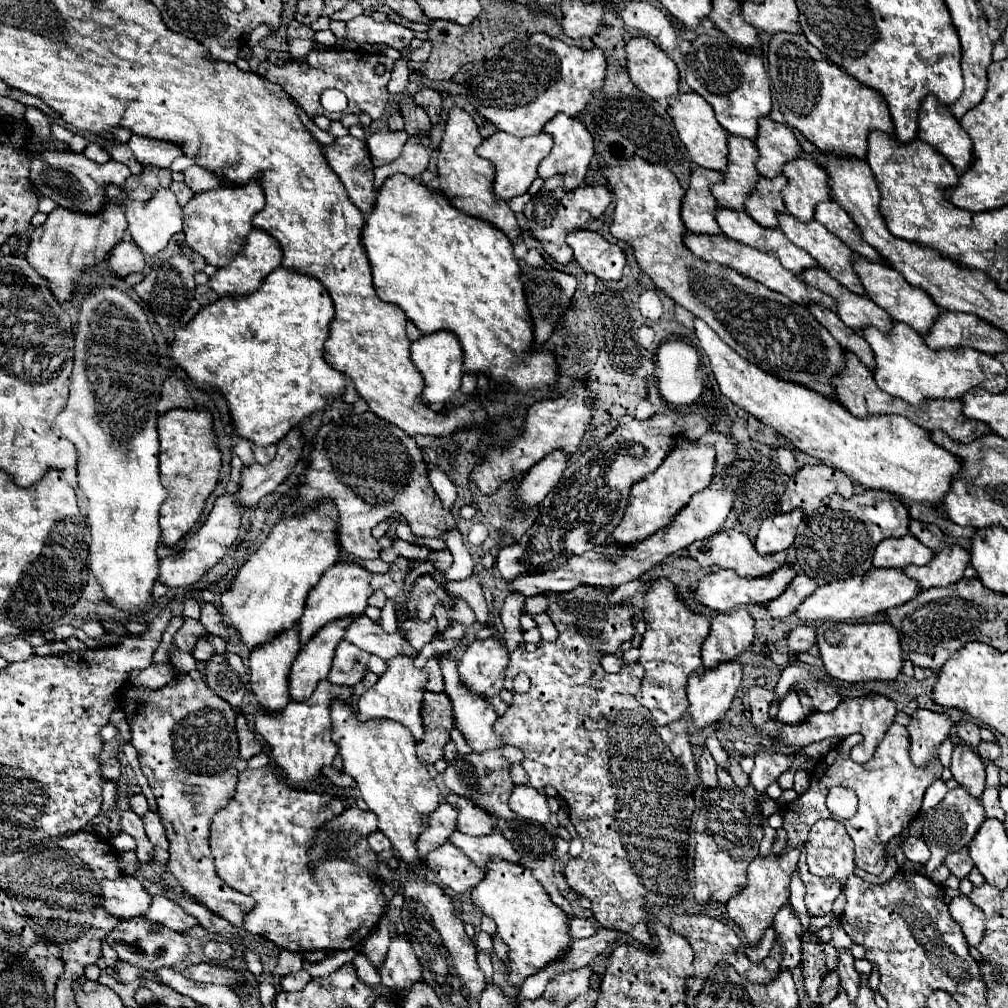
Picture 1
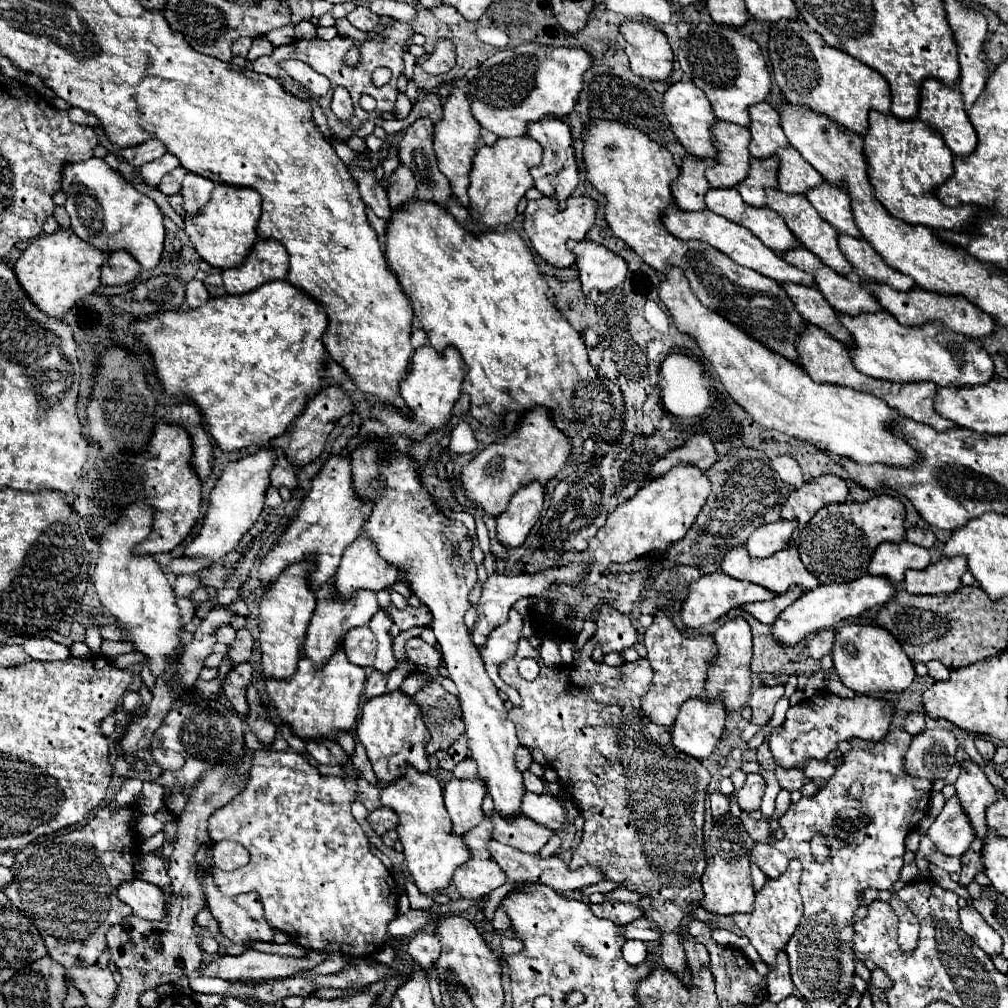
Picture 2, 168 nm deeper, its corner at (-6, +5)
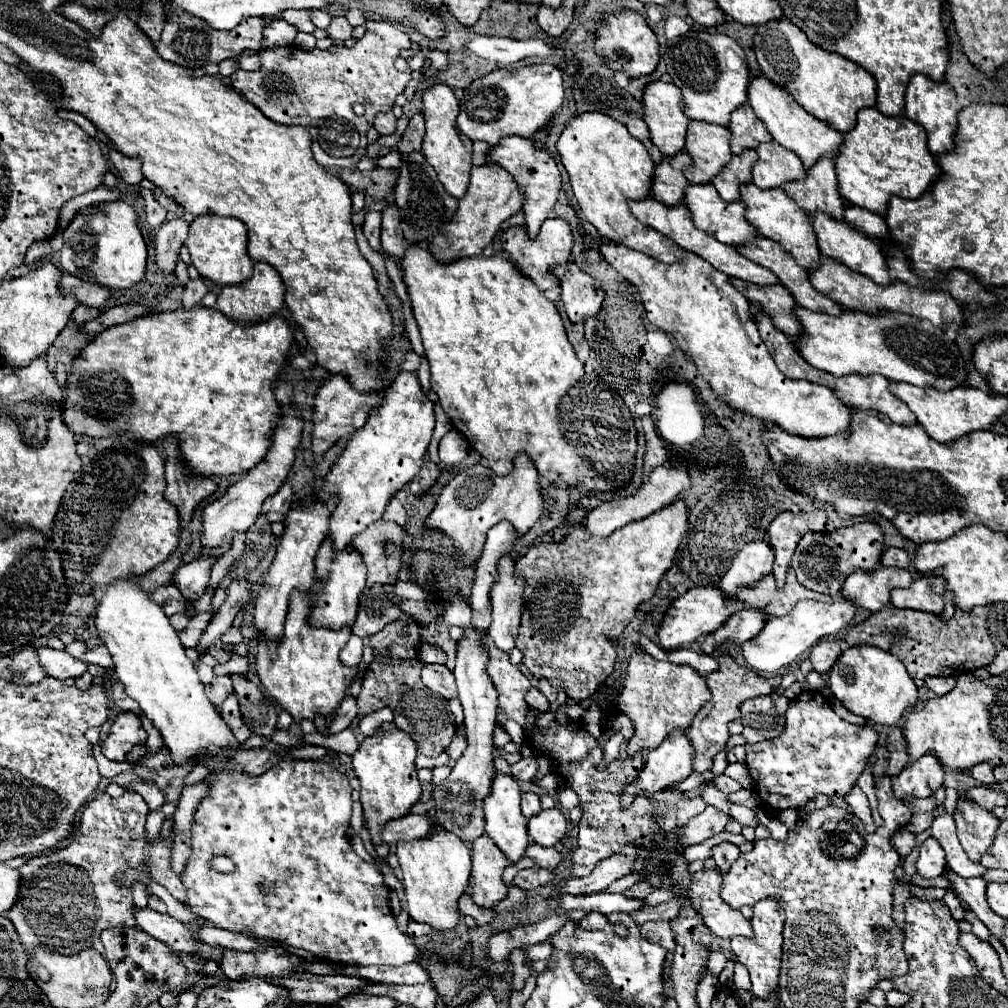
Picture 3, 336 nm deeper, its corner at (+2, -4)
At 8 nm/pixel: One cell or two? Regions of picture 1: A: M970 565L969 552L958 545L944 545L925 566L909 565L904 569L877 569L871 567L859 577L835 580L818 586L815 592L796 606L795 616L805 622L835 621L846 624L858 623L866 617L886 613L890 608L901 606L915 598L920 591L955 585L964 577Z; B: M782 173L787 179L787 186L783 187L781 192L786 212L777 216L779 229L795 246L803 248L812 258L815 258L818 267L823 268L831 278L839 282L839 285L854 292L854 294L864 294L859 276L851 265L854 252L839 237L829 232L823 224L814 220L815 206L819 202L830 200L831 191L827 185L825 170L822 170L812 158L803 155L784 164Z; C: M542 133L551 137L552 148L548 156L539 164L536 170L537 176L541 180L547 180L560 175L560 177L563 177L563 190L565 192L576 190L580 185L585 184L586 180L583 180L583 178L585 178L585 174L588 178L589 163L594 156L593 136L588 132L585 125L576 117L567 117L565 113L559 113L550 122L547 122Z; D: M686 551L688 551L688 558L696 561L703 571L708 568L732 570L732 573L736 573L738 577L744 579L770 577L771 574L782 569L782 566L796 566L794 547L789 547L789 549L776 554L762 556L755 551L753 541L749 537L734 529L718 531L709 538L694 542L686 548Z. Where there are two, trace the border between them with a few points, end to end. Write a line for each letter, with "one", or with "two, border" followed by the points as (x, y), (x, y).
A: two, border (903, 569), (902, 571), (920, 590)
B: two, border (785, 212), (790, 213), (801, 221), (813, 219)
C: one
D: one

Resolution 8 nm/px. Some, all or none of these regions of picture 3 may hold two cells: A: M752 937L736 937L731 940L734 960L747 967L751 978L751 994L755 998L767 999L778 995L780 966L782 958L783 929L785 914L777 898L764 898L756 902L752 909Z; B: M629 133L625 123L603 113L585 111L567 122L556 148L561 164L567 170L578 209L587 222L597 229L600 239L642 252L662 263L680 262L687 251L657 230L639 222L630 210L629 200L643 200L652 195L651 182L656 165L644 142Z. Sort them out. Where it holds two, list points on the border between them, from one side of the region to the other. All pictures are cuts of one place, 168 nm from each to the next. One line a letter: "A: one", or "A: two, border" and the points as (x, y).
A: one
B: one

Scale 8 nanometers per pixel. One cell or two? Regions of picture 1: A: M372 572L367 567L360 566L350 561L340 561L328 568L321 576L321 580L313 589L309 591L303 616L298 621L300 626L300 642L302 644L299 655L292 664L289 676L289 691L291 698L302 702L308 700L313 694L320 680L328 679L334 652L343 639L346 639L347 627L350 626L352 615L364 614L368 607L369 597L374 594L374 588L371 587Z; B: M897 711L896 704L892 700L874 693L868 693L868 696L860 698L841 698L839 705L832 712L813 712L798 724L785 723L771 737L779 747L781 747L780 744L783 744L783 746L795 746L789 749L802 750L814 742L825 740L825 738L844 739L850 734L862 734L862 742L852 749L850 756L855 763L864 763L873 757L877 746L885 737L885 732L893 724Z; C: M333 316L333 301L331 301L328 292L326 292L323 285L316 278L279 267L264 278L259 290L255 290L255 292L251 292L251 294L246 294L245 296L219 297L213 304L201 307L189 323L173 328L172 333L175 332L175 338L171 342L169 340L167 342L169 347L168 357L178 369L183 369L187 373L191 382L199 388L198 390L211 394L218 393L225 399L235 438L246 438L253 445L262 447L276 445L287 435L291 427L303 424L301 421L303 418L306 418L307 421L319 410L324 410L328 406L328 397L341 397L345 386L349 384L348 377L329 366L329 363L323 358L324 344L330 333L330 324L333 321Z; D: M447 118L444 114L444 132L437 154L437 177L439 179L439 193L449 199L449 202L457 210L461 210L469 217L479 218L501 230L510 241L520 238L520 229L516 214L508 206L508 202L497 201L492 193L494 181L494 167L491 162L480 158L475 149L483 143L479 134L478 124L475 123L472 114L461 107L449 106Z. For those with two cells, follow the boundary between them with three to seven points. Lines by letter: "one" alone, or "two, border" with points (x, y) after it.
A: two, border (351, 617), (338, 617), (328, 621), (308, 641), (302, 644)
B: one
C: one
D: one

